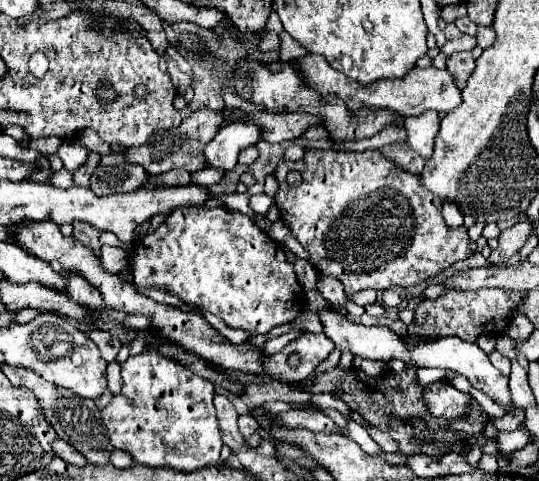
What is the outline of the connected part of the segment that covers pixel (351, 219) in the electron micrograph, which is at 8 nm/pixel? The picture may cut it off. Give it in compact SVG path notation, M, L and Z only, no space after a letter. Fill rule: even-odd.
M307 148L303 160L281 160L275 176L279 180L275 206L281 212L281 220L291 230L291 236L307 250L311 264L323 276L337 278L343 284L345 294L355 294L367 288L387 290L389 286L413 286L471 256L467 228L447 228L441 216L441 198L429 194L429 190L421 186L419 176L405 172L379 150L337 152ZM289 170L299 170L303 176L303 182L297 188L291 188L285 180Z

